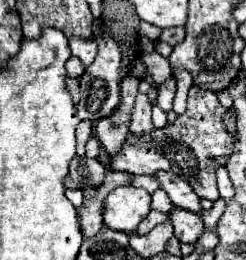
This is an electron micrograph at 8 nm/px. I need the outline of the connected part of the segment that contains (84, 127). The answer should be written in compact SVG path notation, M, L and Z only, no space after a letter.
M90 120L80 122L78 128L76 128L76 140L78 140L78 154L80 156L86 154L86 142L90 138L90 134L92 134L92 128L94 128L94 124Z

